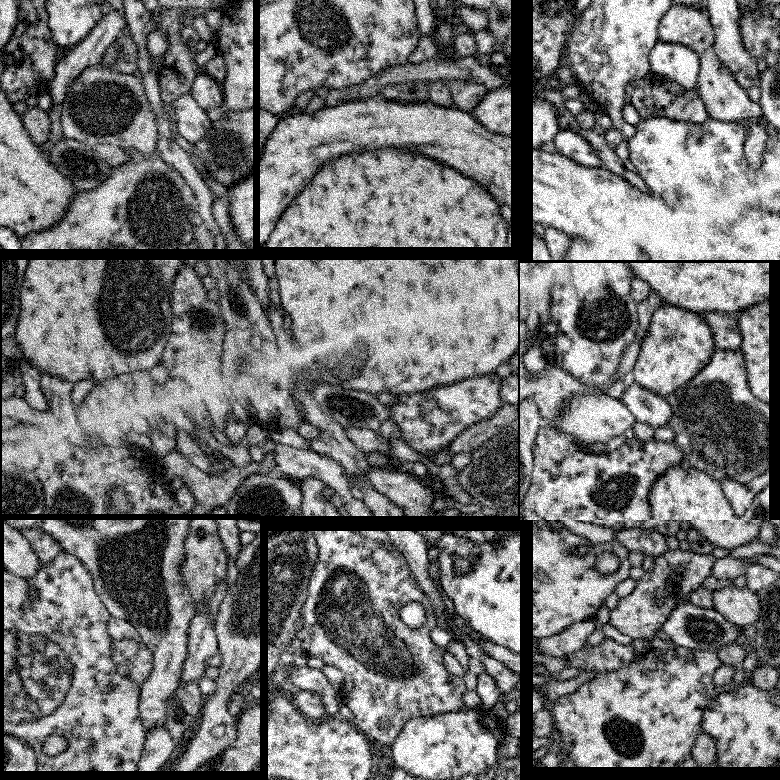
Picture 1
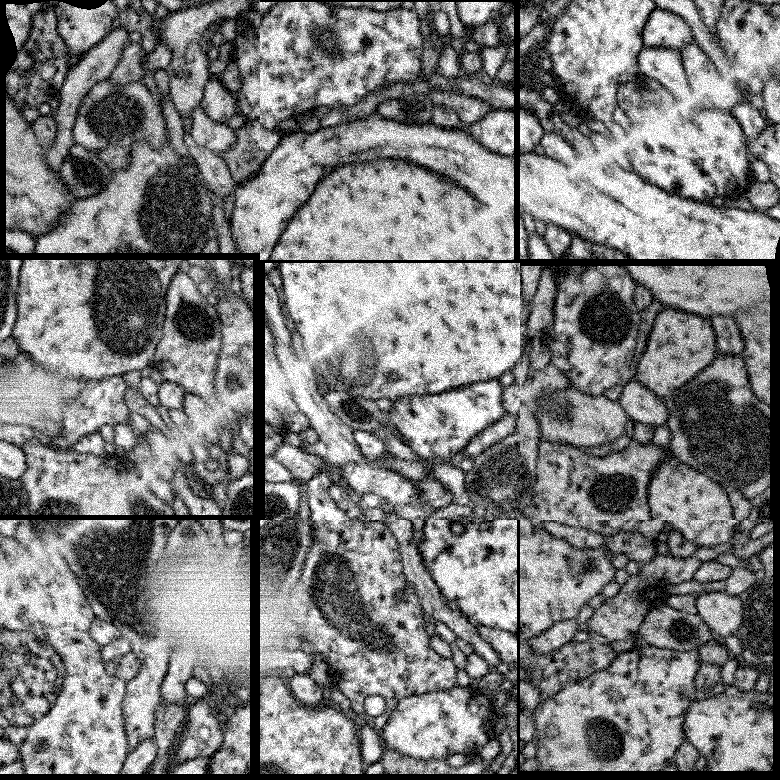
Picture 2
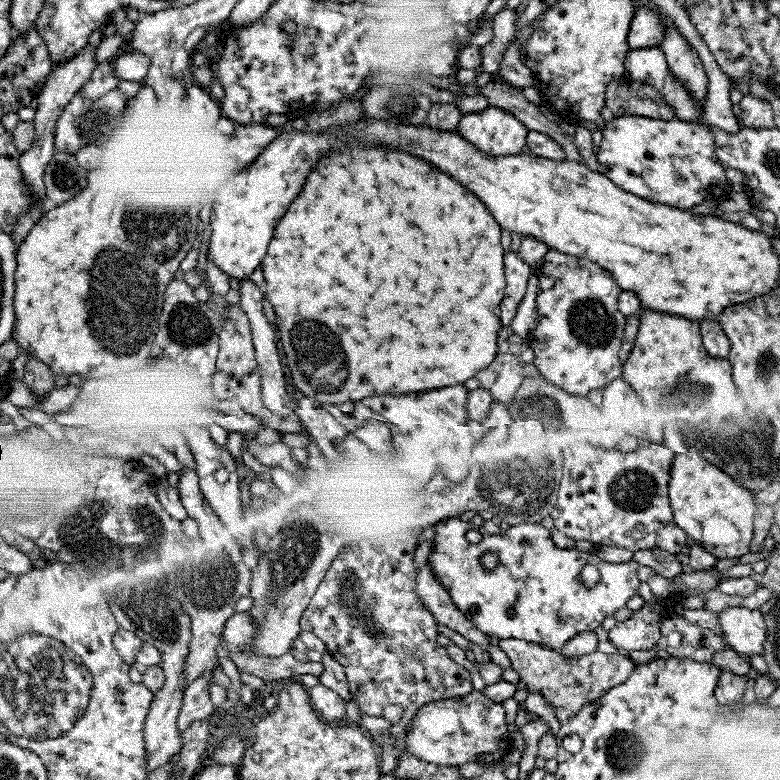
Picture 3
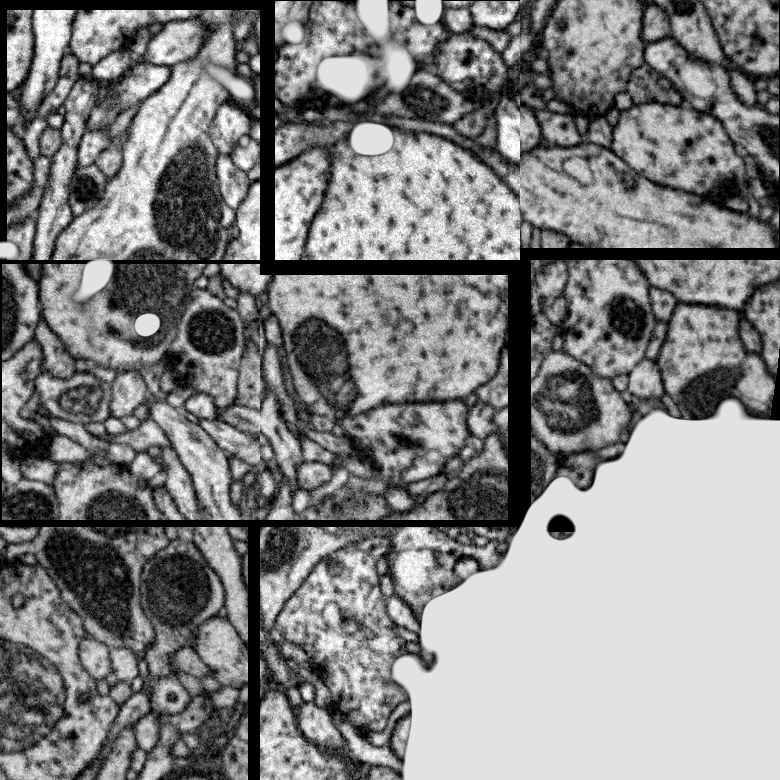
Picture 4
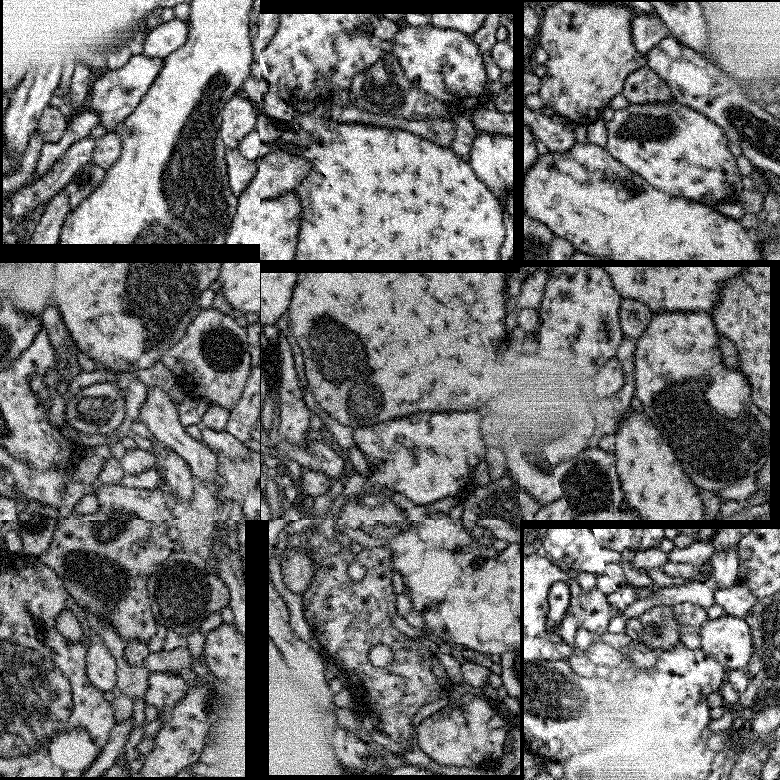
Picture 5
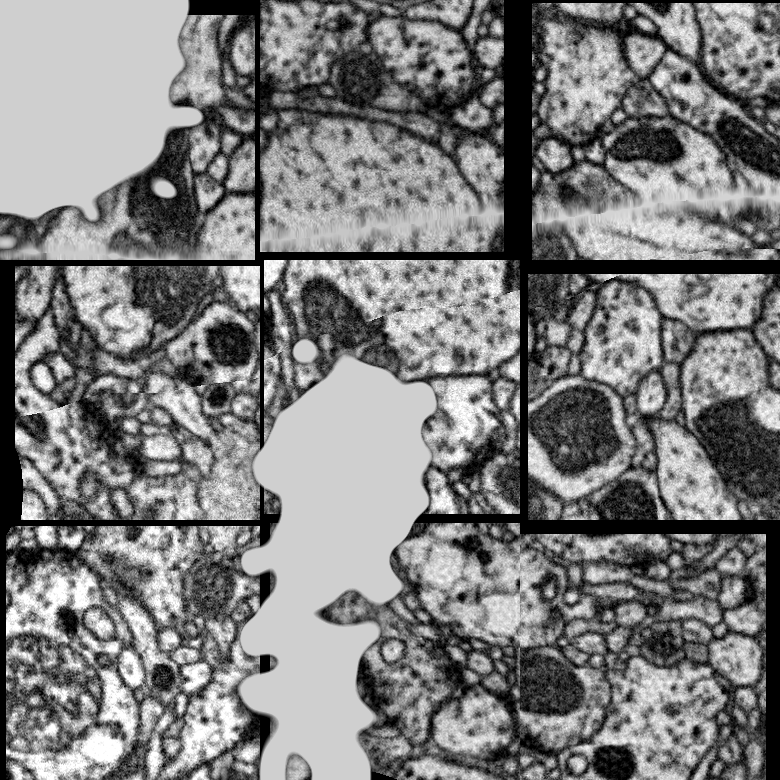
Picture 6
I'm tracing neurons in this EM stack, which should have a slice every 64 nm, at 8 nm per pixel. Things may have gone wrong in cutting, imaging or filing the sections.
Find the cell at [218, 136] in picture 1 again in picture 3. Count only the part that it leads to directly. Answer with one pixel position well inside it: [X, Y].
[242, 147]

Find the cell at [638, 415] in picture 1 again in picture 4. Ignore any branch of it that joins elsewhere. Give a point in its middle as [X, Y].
[644, 381]

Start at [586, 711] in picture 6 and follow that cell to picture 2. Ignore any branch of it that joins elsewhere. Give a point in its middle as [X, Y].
[549, 673]

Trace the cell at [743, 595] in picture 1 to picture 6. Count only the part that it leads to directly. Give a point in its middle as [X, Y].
[739, 659]

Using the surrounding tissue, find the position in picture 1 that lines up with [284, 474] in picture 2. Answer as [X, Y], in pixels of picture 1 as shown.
[276, 469]

